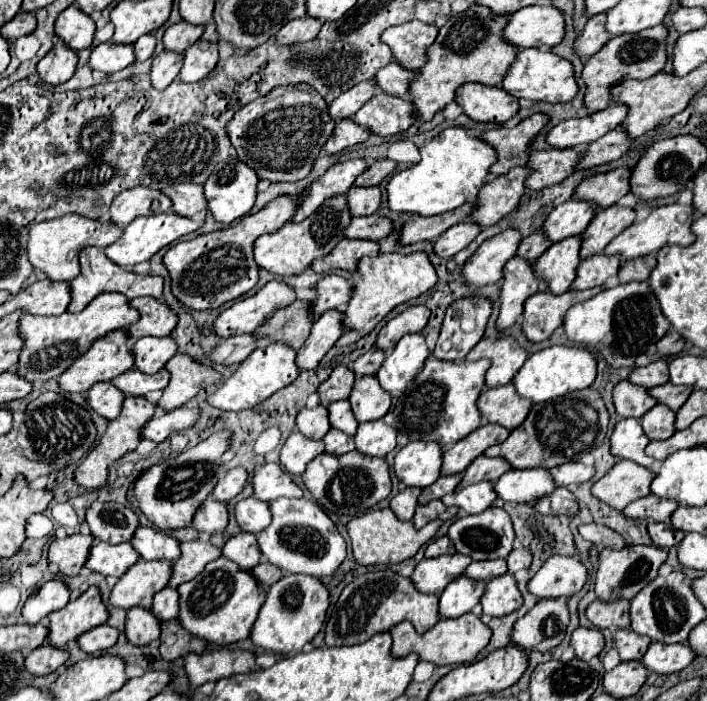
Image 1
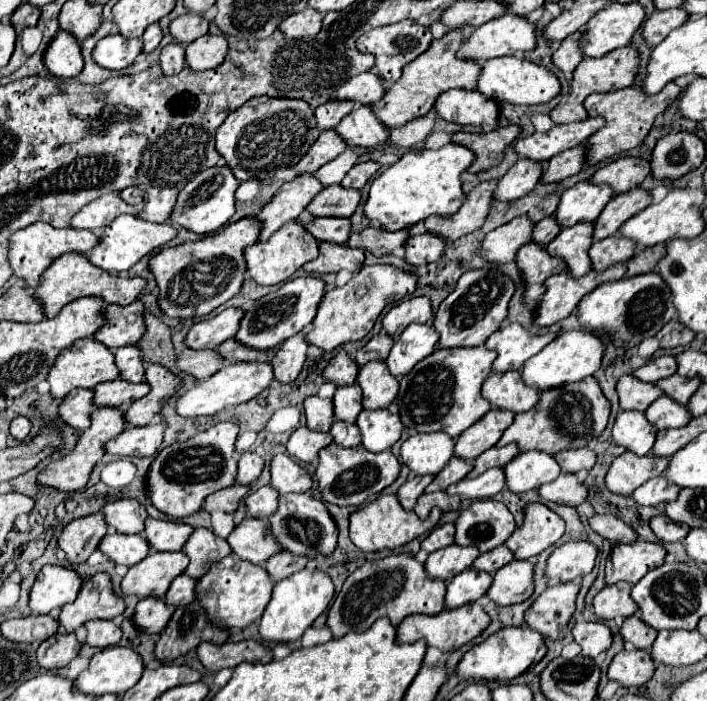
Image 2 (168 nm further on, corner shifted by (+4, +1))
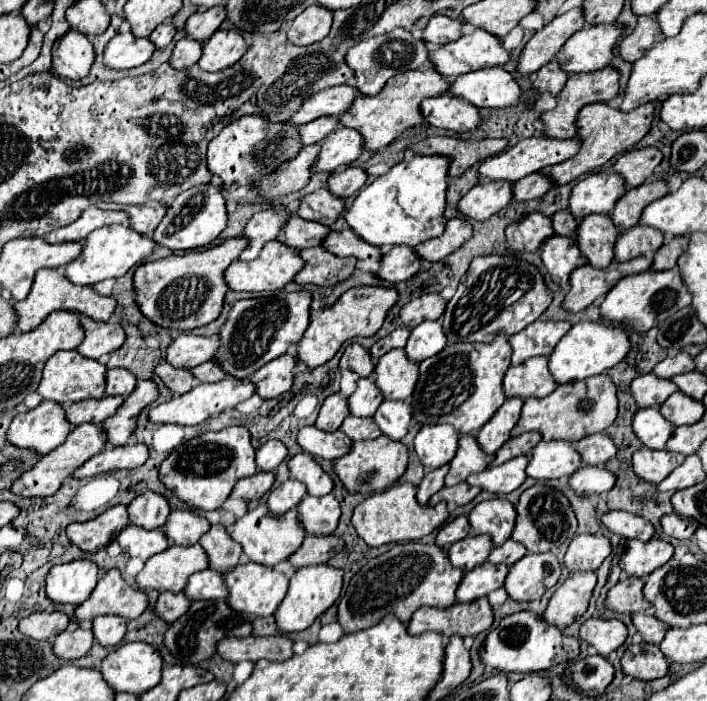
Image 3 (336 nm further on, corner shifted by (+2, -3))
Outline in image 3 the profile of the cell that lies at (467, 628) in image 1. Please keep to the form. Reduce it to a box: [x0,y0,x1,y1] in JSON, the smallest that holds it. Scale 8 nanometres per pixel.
[408,596,494,638]

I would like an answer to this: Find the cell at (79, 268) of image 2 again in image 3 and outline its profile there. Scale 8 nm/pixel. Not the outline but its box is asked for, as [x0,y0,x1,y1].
[14,268,116,332]

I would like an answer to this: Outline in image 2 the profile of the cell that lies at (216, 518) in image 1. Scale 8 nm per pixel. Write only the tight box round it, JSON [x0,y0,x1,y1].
[202,486,248,514]

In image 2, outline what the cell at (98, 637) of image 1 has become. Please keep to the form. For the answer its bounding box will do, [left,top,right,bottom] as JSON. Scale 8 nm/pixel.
[86,620,122,648]

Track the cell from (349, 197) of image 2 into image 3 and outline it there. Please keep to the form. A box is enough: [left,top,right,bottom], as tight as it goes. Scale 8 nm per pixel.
[298,188,344,226]

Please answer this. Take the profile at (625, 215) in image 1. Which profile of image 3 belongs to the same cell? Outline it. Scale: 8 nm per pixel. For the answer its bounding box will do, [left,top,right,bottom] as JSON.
[612,180,668,232]

